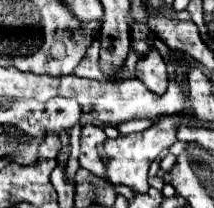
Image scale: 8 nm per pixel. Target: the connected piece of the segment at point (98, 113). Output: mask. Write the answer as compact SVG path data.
M68 75L68 77L62 77L62 83L64 83L64 91L60 95L76 99L82 107L82 117L79 121L82 125L104 125L104 123L120 125L130 119L158 119L160 115L182 113L188 103L188 97L178 83L170 83L164 95L150 93L146 85L142 85L142 81L138 79L122 79L114 83L114 81L80 79L76 75Z

